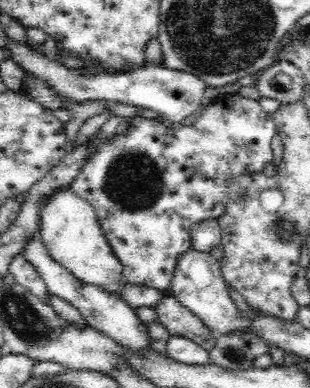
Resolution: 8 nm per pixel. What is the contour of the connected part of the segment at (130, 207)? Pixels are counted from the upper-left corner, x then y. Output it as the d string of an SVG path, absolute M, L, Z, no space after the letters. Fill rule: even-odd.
M240 94L230 97L223 103L223 101L205 107L191 122L172 124L166 123L162 119L147 119L145 117L133 117L129 120L123 121L118 132L110 138L101 141L99 145L92 147L92 153L85 159L85 163L81 165L79 173L73 177L70 183L72 190L81 198L85 199L91 208L95 211L96 219L99 221L103 236L113 252L113 256L121 263L121 281L127 282L136 286L147 286L156 290L165 290L170 287L171 277L177 265L177 257L187 251L191 245L190 231L193 223L207 219L218 220L219 217L225 215L227 203L231 201L229 196L230 183L234 182L241 176L250 176L253 174L262 174L265 168L273 163L273 150L271 149L271 142L276 136L276 126L271 114L263 111L260 101L248 99Z

